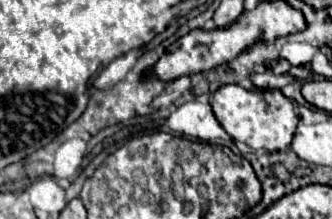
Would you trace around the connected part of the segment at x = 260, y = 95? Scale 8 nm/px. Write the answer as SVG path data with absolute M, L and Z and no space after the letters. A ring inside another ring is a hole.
M225 84L213 92L211 108L229 136L247 144L253 150L287 150L293 140L293 132L299 124L299 116L295 114L291 102L281 94L281 90L245 90L239 84Z

